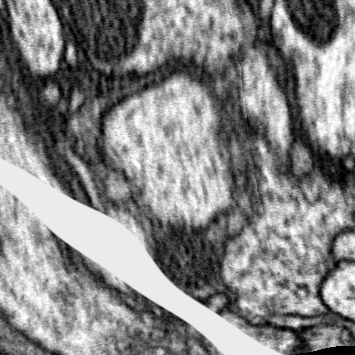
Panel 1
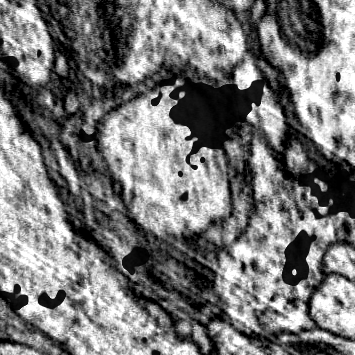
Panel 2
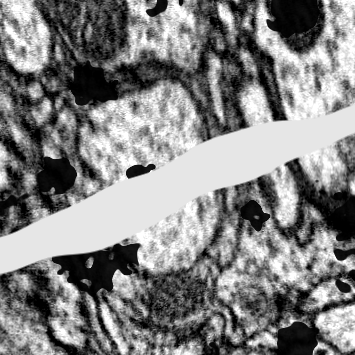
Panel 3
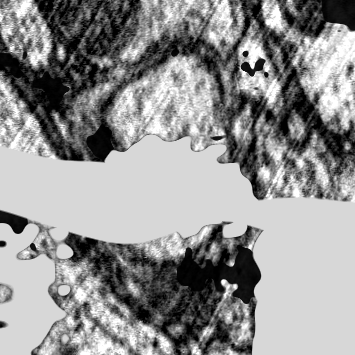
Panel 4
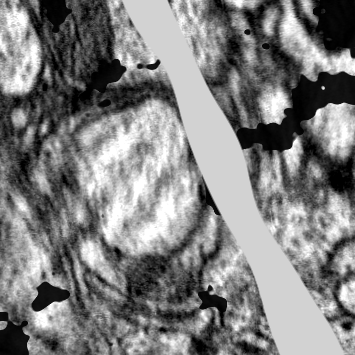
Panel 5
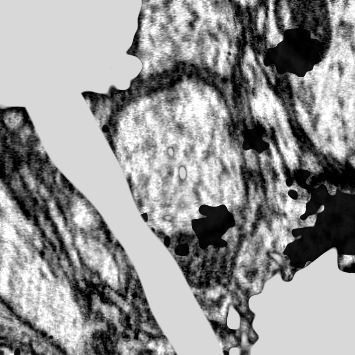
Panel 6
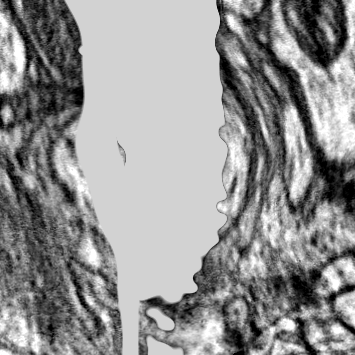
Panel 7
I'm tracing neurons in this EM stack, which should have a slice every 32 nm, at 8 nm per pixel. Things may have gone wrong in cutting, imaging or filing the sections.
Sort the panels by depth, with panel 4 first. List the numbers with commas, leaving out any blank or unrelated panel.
4, 2, 1, 6, 5, 3, 7

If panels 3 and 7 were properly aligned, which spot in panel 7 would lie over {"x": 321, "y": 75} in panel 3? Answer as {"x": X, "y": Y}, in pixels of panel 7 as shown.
{"x": 348, "y": 86}

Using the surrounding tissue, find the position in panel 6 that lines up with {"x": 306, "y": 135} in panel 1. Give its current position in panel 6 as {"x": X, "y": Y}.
{"x": 308, "y": 137}

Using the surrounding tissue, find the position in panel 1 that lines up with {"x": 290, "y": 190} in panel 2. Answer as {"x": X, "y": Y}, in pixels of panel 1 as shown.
{"x": 296, "y": 182}

